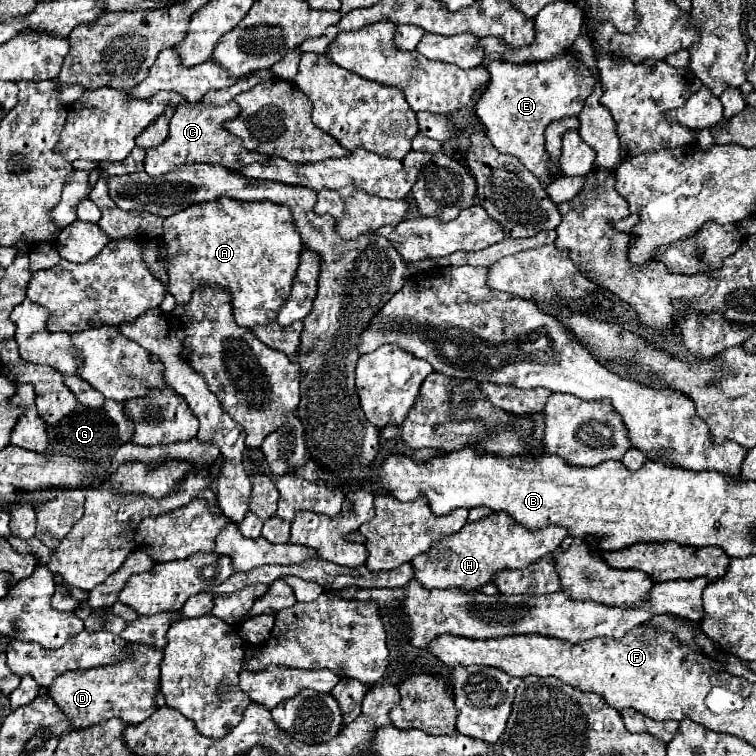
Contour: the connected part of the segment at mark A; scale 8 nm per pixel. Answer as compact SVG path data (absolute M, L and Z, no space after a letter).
M222 197L218 201L198 203L198 205L178 211L176 215L170 215L164 221L162 241L170 255L168 289L176 297L176 303L178 305L188 303L194 287L198 287L198 285L208 285L208 283L220 285L232 293L234 319L238 325L242 325L246 329L276 321L282 303L290 295L292 279L296 275L298 257L302 251L302 239L300 239L298 231L294 229L288 207L266 203L266 201L256 201L256 203L234 201L228 197Z

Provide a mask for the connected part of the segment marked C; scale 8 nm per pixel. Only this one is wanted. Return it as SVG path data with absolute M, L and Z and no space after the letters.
M230 101L222 107L178 107L172 121L170 121L170 133L168 133L168 139L156 147L156 149L150 149L146 153L146 159L144 159L144 171L150 175L150 177L162 177L166 175L168 171L174 171L178 167L184 167L184 165L198 165L198 163L208 163L208 165L222 165L226 169L238 169L242 165L246 165L252 162L266 163L266 155L261 155L248 151L242 145L242 141L232 135L230 131L226 131L224 123L226 121L232 121L236 119L236 115L240 115L240 107L236 101Z

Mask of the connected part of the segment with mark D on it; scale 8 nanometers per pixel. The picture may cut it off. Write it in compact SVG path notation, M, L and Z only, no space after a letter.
M130 643L132 657L116 663L116 665L102 665L94 669L74 671L60 675L54 679L50 687L50 695L56 705L66 713L74 727L92 727L100 721L120 717L122 721L136 725L148 719L156 709L156 693L160 685L160 661L162 651Z

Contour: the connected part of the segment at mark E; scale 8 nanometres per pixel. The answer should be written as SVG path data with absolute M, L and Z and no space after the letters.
M560 55L542 63L490 63L490 85L478 101L476 115L486 127L486 135L500 153L516 155L542 185L562 177L558 165L550 165L544 151L544 129L558 119L578 115L586 97L594 91L592 71L574 55Z

